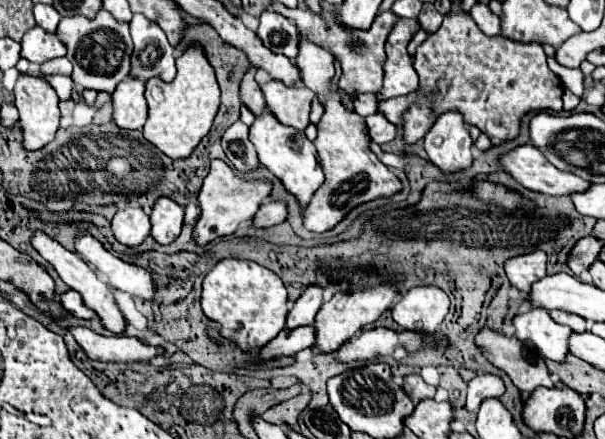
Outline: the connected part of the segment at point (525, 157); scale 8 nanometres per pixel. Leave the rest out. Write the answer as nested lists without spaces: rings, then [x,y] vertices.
[[[531,144],[517,146],[499,156],[499,166],[527,190],[543,192],[549,196],[567,196],[573,194],[573,190],[585,190],[585,186],[589,186],[589,182],[577,178],[575,174],[557,170]]]

